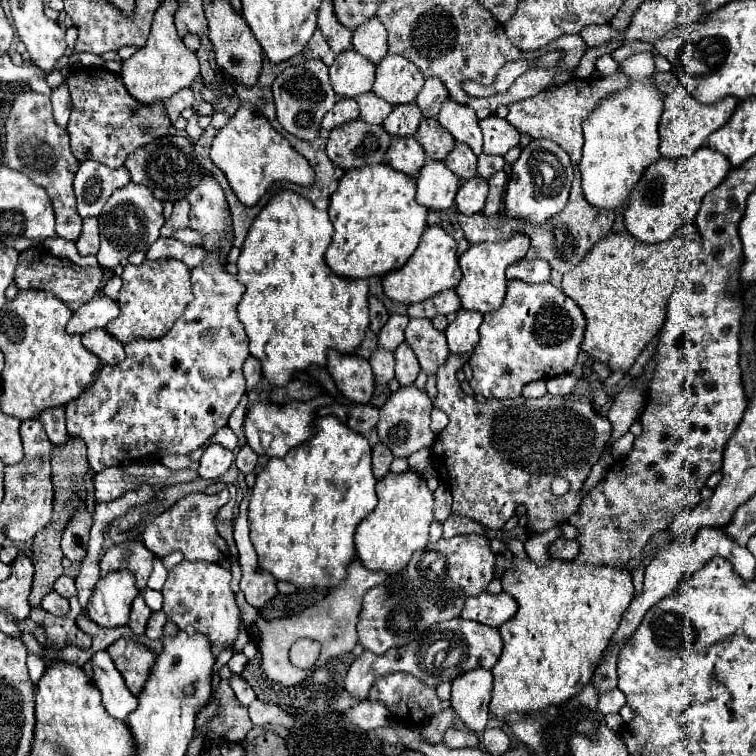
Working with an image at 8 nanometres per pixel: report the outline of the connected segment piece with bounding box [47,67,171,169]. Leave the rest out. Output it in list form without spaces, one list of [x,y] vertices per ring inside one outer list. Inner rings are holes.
[[[79,67],[79,71],[71,69],[65,79],[59,71],[47,75],[47,85],[51,89],[57,89],[63,83],[73,99],[67,131],[71,137],[71,151],[79,161],[93,159],[117,169],[137,147],[165,137],[171,127],[163,103],[153,103],[149,107],[141,105],[127,93],[121,77],[105,67]]]

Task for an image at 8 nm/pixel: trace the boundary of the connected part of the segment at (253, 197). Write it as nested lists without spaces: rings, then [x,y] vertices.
[[[243,103],[237,113],[221,127],[211,143],[211,161],[225,173],[229,187],[245,207],[253,207],[277,181],[289,181],[309,187],[315,183],[315,171],[309,161],[299,155],[283,135],[279,135],[269,121],[259,115],[249,103]]]

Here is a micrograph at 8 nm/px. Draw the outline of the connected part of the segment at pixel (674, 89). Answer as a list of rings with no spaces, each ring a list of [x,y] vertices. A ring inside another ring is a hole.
[[[656,72],[653,75],[653,85],[661,91],[663,97],[663,113],[659,119],[659,137],[661,137],[661,155],[667,159],[679,159],[679,157],[689,157],[693,151],[697,151],[701,145],[707,143],[707,137],[723,127],[729,117],[735,111],[737,99],[727,97],[711,105],[703,105],[695,101],[687,91],[681,87],[681,83],[671,72]]]

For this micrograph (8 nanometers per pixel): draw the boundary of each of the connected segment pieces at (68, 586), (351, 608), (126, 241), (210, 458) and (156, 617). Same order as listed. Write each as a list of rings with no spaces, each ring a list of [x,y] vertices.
[[[61,575],[61,577],[55,581],[53,589],[55,589],[55,591],[61,595],[61,597],[65,597],[65,599],[69,599],[69,597],[77,595],[77,589],[75,589],[75,581],[73,581],[71,577],[67,577],[67,575]]]
[[[229,559],[231,565],[231,571],[233,579],[231,582],[231,588],[236,595],[236,602],[243,617],[243,623],[245,623],[245,629],[249,633],[251,639],[255,639],[255,645],[261,653],[261,669],[263,669],[263,675],[267,679],[271,679],[273,683],[279,683],[281,687],[293,687],[297,683],[301,683],[303,679],[307,679],[311,675],[311,669],[309,671],[303,671],[303,669],[297,669],[289,663],[289,647],[301,639],[301,637],[307,637],[307,639],[313,639],[321,645],[321,663],[333,659],[333,657],[339,657],[339,655],[345,655],[349,653],[355,645],[357,645],[357,631],[355,631],[355,625],[357,625],[357,615],[361,611],[361,601],[363,601],[363,595],[379,585],[381,581],[387,579],[385,573],[373,573],[369,569],[365,569],[361,565],[359,559],[355,559],[351,565],[349,565],[349,577],[345,581],[343,587],[335,589],[329,597],[325,595],[323,601],[303,609],[301,613],[293,615],[293,617],[287,617],[287,619],[273,619],[273,621],[267,621],[259,615],[259,611],[251,605],[247,605],[244,594],[239,588],[239,583],[242,577],[242,569],[239,563],[235,559]]]
[[[137,183],[119,187],[109,197],[97,219],[99,219],[99,239],[101,239],[97,261],[103,269],[115,269],[117,265],[125,263],[131,253],[147,251],[159,239],[159,231],[165,223],[163,203],[155,199],[147,187],[141,187]]]
[[[213,443],[213,445],[209,445],[205,449],[199,463],[201,463],[199,469],[197,469],[199,477],[209,479],[209,481],[219,479],[229,469],[229,465],[233,463],[233,453],[229,449],[225,449],[225,447],[219,447],[217,443]]]
[[[163,611],[151,613],[145,635],[147,635],[149,639],[161,639],[161,637],[163,637],[163,625],[165,625],[165,621],[167,621],[167,617],[165,617]]]

